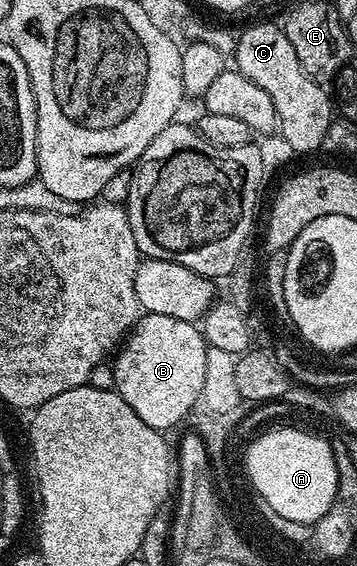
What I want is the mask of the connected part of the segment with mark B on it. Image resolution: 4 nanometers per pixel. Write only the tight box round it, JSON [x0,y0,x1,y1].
[114,314,206,432]

